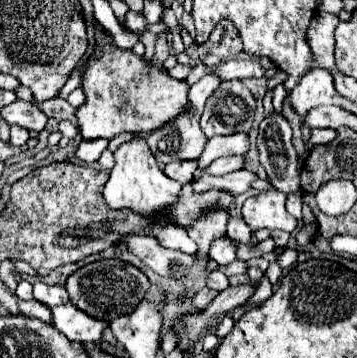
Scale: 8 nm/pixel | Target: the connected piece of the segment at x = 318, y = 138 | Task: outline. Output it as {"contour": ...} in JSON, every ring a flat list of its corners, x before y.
{"contour":[[311,130,313,146,327,146,337,138,335,130]]}

